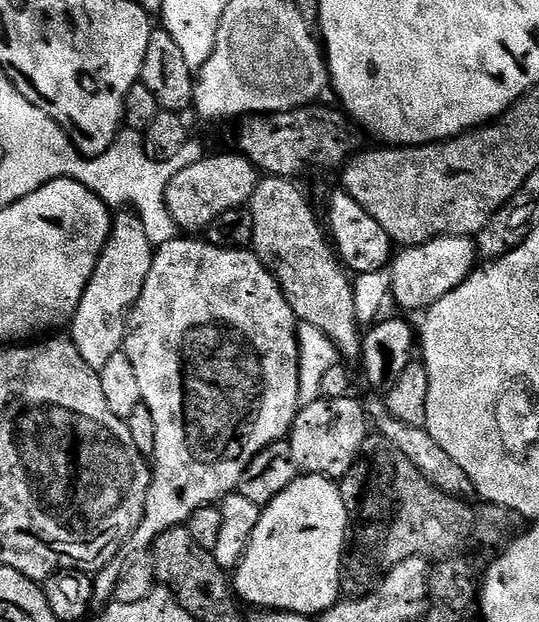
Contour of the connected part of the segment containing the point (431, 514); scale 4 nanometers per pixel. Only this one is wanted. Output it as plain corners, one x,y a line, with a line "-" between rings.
379,434
369,435
352,469
339,481
342,502
348,511
348,533
344,539
342,588
349,597
375,592
398,562
411,556
432,558
435,552
456,554
472,540
480,524
484,544
503,546
519,533
521,517
484,512
479,516
463,499
438,490
416,469
414,462

